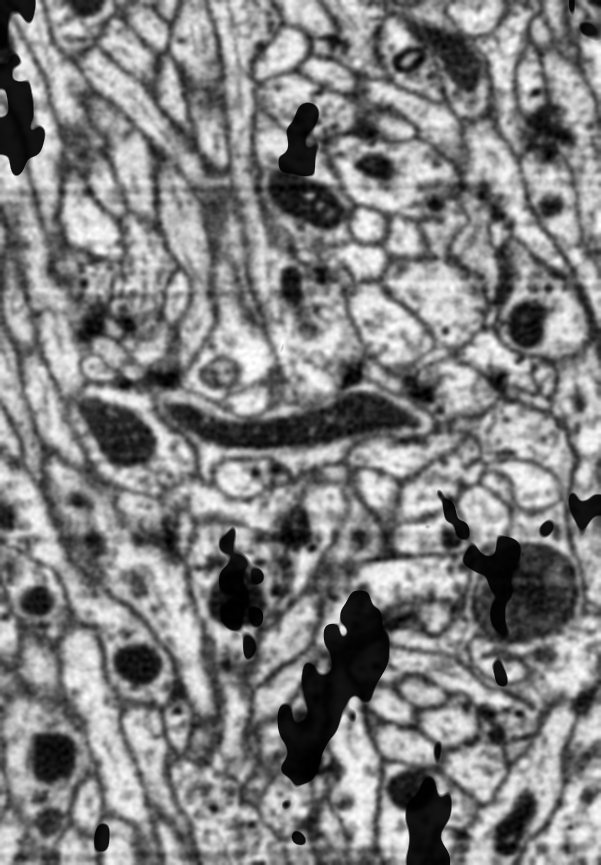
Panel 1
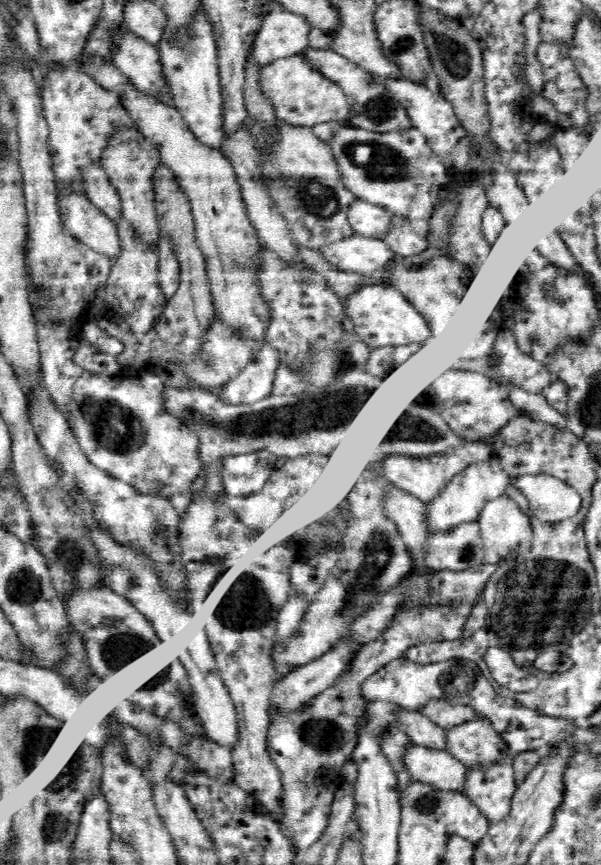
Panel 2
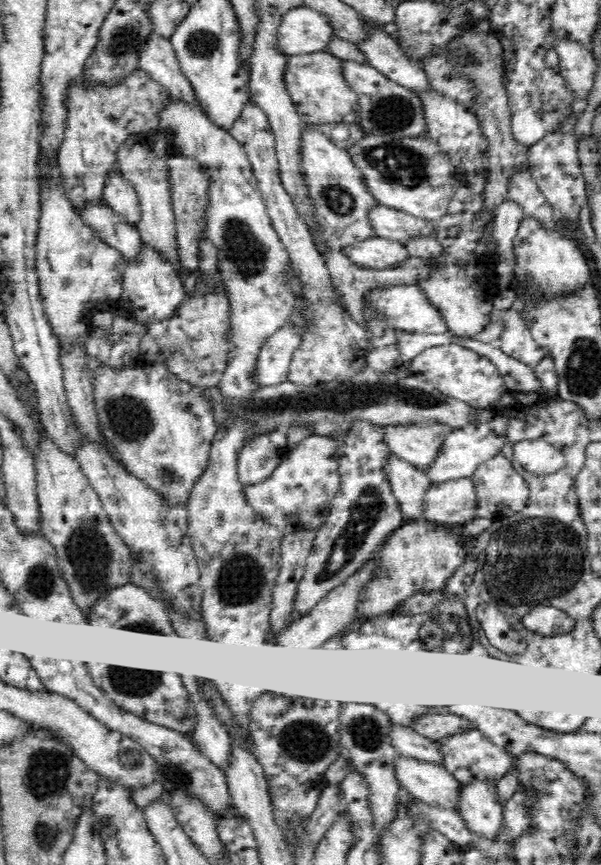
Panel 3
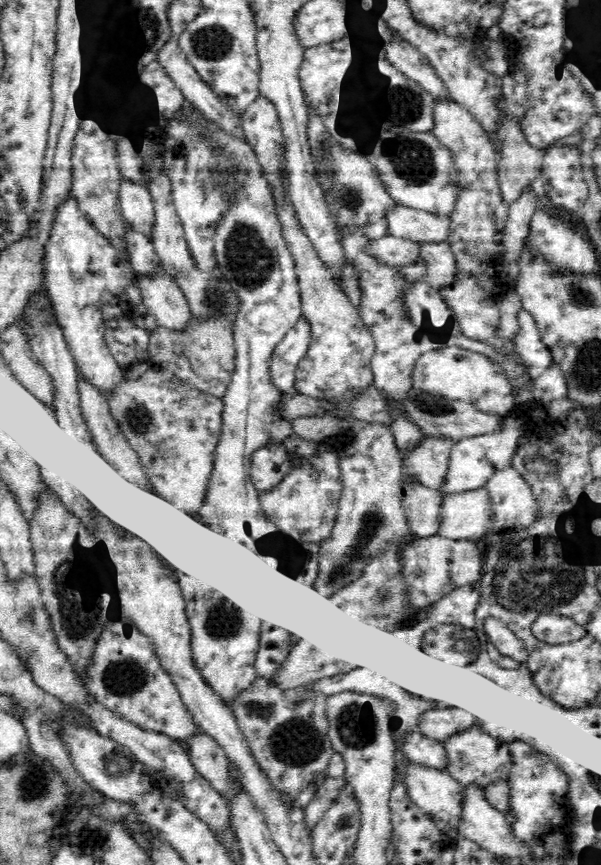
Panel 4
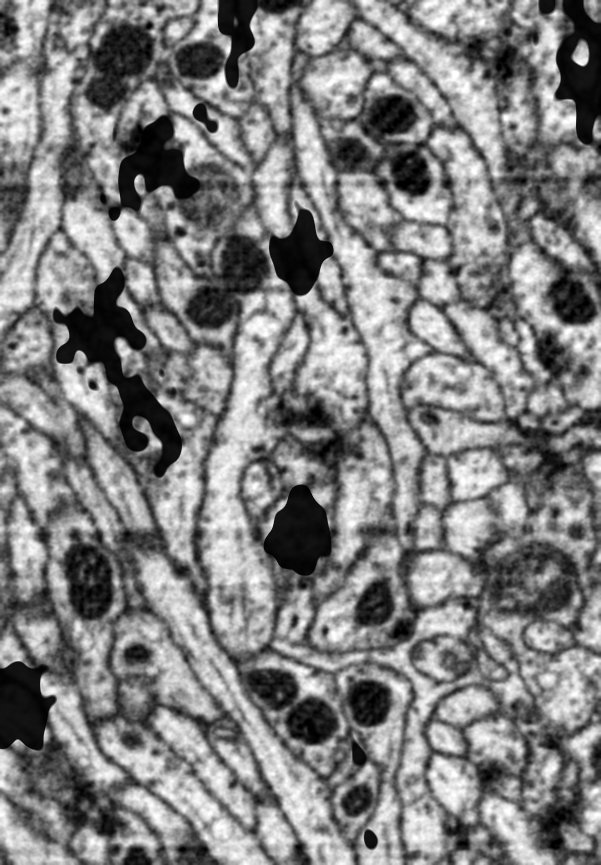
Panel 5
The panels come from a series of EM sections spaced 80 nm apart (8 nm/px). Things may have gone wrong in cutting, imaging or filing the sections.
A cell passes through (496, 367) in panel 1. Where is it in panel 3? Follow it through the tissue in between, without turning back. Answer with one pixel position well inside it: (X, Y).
(517, 342)

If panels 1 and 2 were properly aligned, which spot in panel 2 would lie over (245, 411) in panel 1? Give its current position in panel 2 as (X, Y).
(238, 405)

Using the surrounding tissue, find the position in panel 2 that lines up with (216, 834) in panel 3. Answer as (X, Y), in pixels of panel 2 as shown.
(232, 827)

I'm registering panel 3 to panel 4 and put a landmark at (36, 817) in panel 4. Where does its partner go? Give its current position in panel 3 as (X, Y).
(49, 807)

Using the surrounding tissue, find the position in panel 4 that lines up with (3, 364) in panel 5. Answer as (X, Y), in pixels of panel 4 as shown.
(16, 343)

